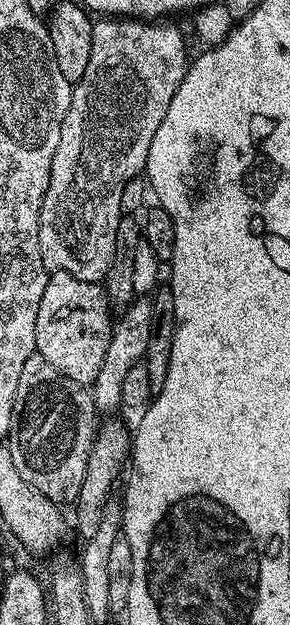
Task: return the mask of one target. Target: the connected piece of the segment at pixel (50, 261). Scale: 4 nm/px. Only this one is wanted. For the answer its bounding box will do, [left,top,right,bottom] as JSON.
[39,16,187,283]

